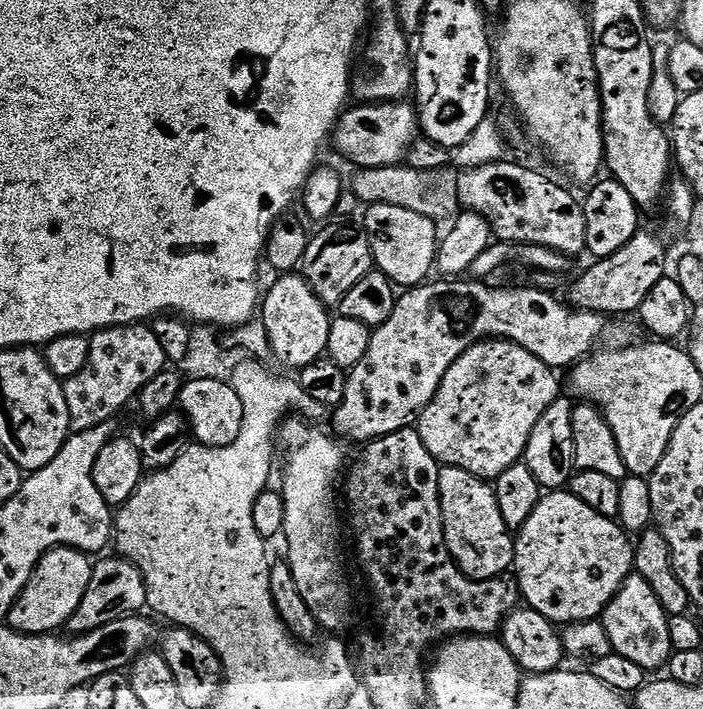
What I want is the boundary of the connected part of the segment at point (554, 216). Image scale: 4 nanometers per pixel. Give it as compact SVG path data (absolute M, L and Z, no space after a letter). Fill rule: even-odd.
M505 160L460 174L460 181L454 184L459 203L469 212L490 217L497 241L546 246L573 258L585 253L588 244L583 205L542 173Z

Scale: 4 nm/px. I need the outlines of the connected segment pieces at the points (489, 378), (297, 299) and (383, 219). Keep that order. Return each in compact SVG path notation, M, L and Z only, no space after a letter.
M499 338L482 340L446 370L438 394L419 418L420 441L441 465L470 470L495 482L510 466L523 461L538 418L561 395L556 376L521 344Z
M285 273L276 280L263 297L260 320L267 330L271 355L274 354L278 361L293 370L299 370L312 365L327 353L332 318L303 275Z
M381 204L376 216L376 236L371 237L372 247L377 253L384 252L384 261L379 261L379 271L383 272L393 285L401 286L405 289L415 288L423 285L429 279L428 275L433 275L436 266L436 250L438 247L438 232L436 236L437 225L433 221L424 219L423 216L414 214L405 208L395 208L393 204Z

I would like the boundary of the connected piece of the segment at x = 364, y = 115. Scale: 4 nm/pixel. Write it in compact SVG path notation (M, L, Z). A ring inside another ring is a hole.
M399 100L386 103L358 104L356 108L347 109L342 115L332 135L332 144L357 169L390 168L401 165L412 150L418 138L419 115L417 109L408 104L409 101Z

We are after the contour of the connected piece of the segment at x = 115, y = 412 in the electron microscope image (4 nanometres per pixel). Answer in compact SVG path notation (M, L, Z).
M127 324L121 328L104 328L101 332L91 333L90 358L86 358L86 366L69 380L63 381L66 394L66 410L70 410L70 429L73 433L90 430L107 420L119 417L119 412L128 403L139 397L141 390L160 372L165 371L169 363L162 342L156 337L155 331L144 324Z

